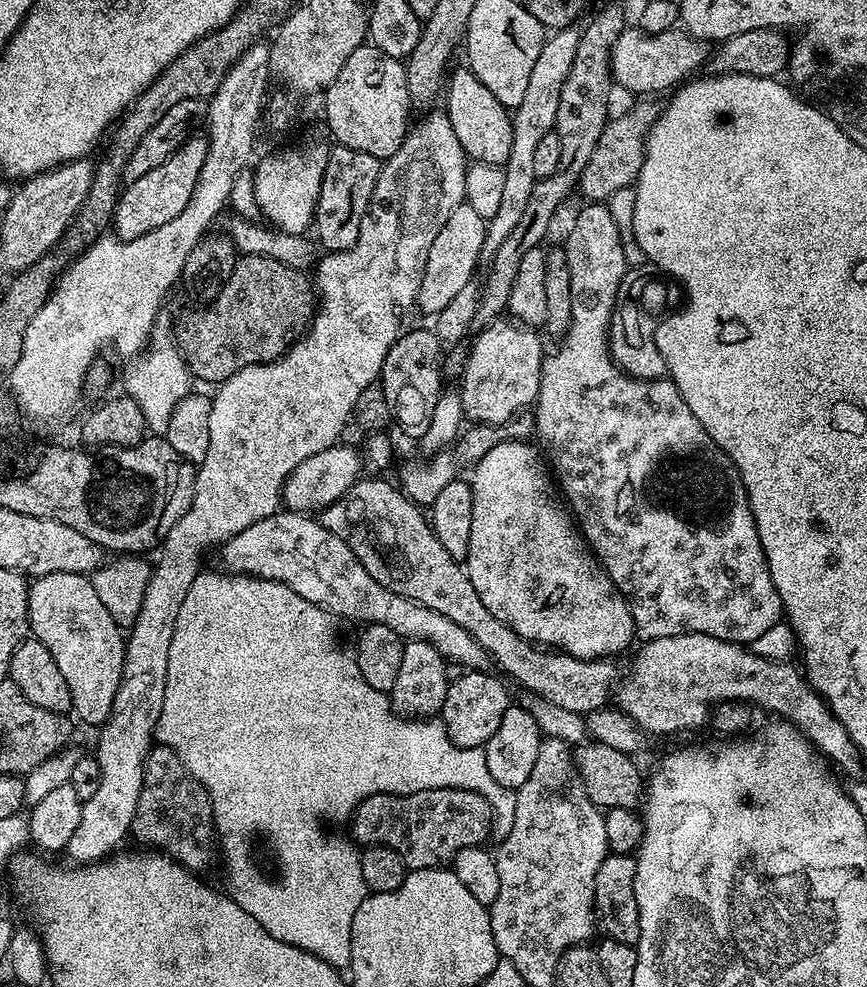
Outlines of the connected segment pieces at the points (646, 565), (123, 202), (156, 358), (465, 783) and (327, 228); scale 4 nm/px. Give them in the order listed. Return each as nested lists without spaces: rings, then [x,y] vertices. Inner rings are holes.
[[[588,202],[584,206],[585,208],[577,214],[576,221],[568,232],[568,241],[563,241],[562,244],[566,262],[570,266],[572,317],[570,330],[564,339],[559,341],[557,348],[560,349],[557,352],[549,351],[544,361],[540,363],[540,385],[534,405],[535,435],[537,437],[540,435],[546,456],[548,451],[547,459],[558,481],[559,491],[584,539],[588,541],[588,547],[592,549],[592,553],[612,579],[613,586],[624,595],[635,631],[639,635],[641,632],[645,641],[670,638],[678,634],[710,634],[710,638],[722,638],[729,640],[731,644],[751,645],[752,640],[759,638],[764,631],[770,630],[770,626],[781,623],[784,607],[782,598],[770,578],[766,554],[758,538],[758,526],[750,510],[744,483],[740,480],[740,471],[724,455],[723,450],[712,441],[710,434],[706,434],[702,422],[694,418],[690,406],[686,406],[682,394],[678,394],[671,379],[635,380],[633,376],[627,376],[612,360],[612,351],[608,348],[608,328],[612,325],[612,307],[616,305],[618,286],[629,265],[622,250],[622,238],[618,238],[618,226],[614,226],[614,218],[610,218],[607,203]]]
[[[193,135],[185,140],[177,152],[170,154],[162,166],[154,166],[142,178],[131,181],[121,191],[112,211],[111,231],[119,239],[133,240],[142,238],[142,234],[150,234],[150,230],[158,230],[158,226],[166,226],[170,218],[178,218],[182,210],[186,210],[186,202],[190,202],[190,194],[194,194],[194,186],[198,182],[198,174],[202,174],[202,162],[206,162],[208,141],[203,135]]]
[[[161,310],[156,315],[156,320],[152,323],[152,333],[148,336],[148,347],[129,364],[132,365],[124,376],[123,391],[138,404],[138,410],[142,410],[142,418],[146,418],[149,433],[167,433],[174,406],[178,406],[178,402],[194,388],[194,377],[176,345],[174,316],[168,310]]]
[[[219,570],[220,572],[201,571],[199,576],[194,578],[194,582],[190,586],[190,590],[186,594],[186,600],[182,602],[182,610],[178,610],[178,618],[174,626],[174,638],[170,642],[170,666],[166,674],[166,698],[162,702],[162,714],[160,721],[156,727],[156,736],[159,743],[166,748],[173,748],[178,754],[178,758],[182,762],[182,766],[186,766],[186,770],[200,781],[200,784],[208,792],[208,802],[212,805],[212,823],[214,825],[215,835],[218,837],[218,852],[224,855],[224,872],[228,875],[228,888],[226,887],[227,895],[231,896],[234,902],[238,902],[238,906],[242,906],[242,910],[246,910],[246,914],[250,914],[250,918],[254,918],[254,922],[258,922],[258,926],[262,926],[262,930],[266,930],[266,934],[270,934],[270,938],[278,938],[278,942],[286,942],[290,946],[296,946],[298,950],[306,950],[310,954],[314,954],[318,958],[322,958],[326,963],[331,964],[337,970],[344,970],[352,963],[352,927],[354,926],[354,914],[358,914],[358,906],[362,906],[365,896],[369,895],[366,882],[362,878],[362,862],[360,861],[361,849],[347,835],[339,836],[336,832],[327,832],[324,829],[324,824],[340,824],[351,821],[352,813],[356,811],[366,798],[370,798],[374,794],[414,794],[418,790],[434,790],[435,788],[457,788],[458,790],[466,790],[467,792],[477,792],[480,796],[486,798],[486,802],[492,808],[492,831],[491,835],[497,841],[505,840],[510,834],[510,830],[514,826],[514,810],[516,809],[516,792],[511,788],[503,788],[498,782],[494,782],[493,776],[490,774],[490,769],[486,766],[486,754],[483,748],[459,748],[454,746],[454,742],[450,742],[450,738],[446,734],[443,723],[436,718],[405,718],[401,713],[397,712],[392,706],[389,693],[379,692],[374,690],[374,686],[366,683],[366,678],[362,678],[362,670],[358,670],[358,662],[355,655],[351,651],[343,652],[340,649],[340,640],[336,637],[336,624],[332,613],[327,612],[324,608],[320,608],[314,602],[306,602],[306,598],[302,598],[302,594],[294,594],[294,590],[290,590],[290,586],[279,584],[273,580],[260,580],[256,576],[242,576],[239,574],[229,574],[227,571]],[[252,836],[261,836],[268,843],[268,848],[272,851],[272,856],[276,859],[276,877],[267,876],[266,873],[260,872],[260,868],[256,865],[256,860],[252,857]]]
[[[333,143],[329,147],[326,170],[322,174],[322,190],[318,190],[314,221],[315,239],[325,253],[350,250],[358,242],[362,218],[370,206],[381,163],[378,158],[374,158],[374,154],[350,150],[350,146]]]

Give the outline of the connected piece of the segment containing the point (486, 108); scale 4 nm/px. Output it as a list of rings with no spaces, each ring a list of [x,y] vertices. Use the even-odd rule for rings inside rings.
[[[461,66],[456,73],[449,75],[446,80],[446,94],[448,90],[448,101],[442,104],[443,111],[447,112],[450,118],[450,126],[454,128],[454,134],[458,134],[458,142],[462,142],[462,150],[465,156],[477,164],[494,164],[503,166],[510,158],[512,140],[512,119],[509,109],[506,109],[478,82],[478,78],[467,67]]]

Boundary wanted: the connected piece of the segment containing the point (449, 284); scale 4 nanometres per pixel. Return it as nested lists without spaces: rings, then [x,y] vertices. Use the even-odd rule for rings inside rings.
[[[466,202],[446,218],[446,226],[438,230],[438,238],[434,238],[434,246],[428,251],[428,265],[416,295],[415,303],[420,304],[422,311],[429,314],[442,311],[461,292],[462,286],[473,283],[476,263],[482,260],[485,227],[486,221]]]

